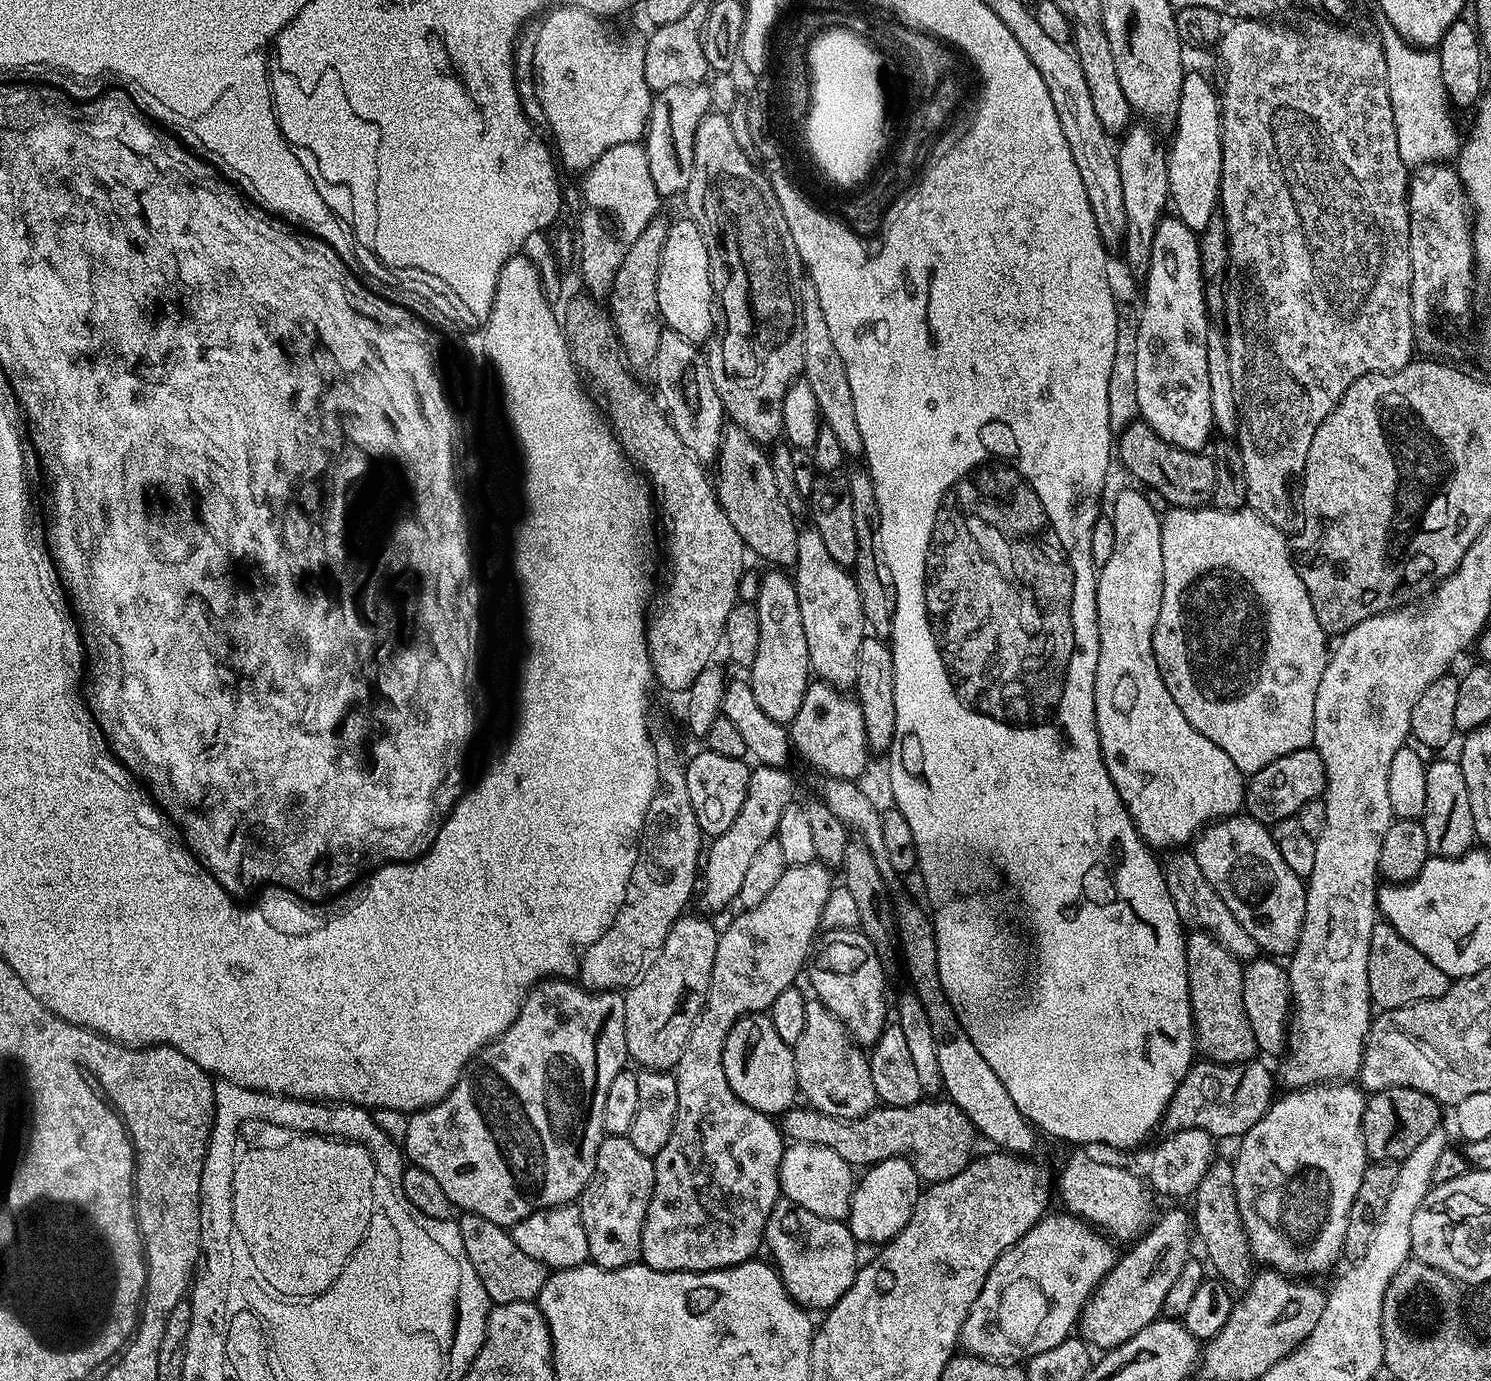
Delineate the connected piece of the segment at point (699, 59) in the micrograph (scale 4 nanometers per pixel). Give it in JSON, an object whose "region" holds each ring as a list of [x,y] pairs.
{"region":[[[697,2],[676,22],[653,27],[652,37],[644,49],[644,77],[653,93],[662,92],[679,84],[699,84],[709,75],[708,59],[704,53],[704,29],[708,23],[709,5]]]}

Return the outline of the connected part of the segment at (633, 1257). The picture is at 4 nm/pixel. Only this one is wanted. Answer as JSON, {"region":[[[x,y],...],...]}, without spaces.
{"region":[[[605,1135],[598,1146],[594,1174],[578,1201],[591,1263],[600,1268],[625,1268],[640,1260],[642,1226],[655,1177],[653,1157],[640,1153],[627,1136]]]}

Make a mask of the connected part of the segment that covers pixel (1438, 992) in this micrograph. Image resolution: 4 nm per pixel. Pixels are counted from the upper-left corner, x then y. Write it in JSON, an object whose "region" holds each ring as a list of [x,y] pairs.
{"region":[[[1377,922],[1370,934],[1368,963],[1368,989],[1372,1003],[1377,1009],[1401,1008],[1413,1004],[1415,1000],[1437,1000],[1442,998],[1442,994],[1446,994],[1449,983],[1450,978],[1447,974],[1438,970],[1438,966],[1434,966],[1434,962],[1430,962],[1430,958],[1422,954],[1422,950],[1414,950],[1414,946],[1410,946],[1410,942],[1406,942],[1406,938],[1402,938],[1402,934],[1398,934],[1398,930],[1394,930],[1387,922]]]}

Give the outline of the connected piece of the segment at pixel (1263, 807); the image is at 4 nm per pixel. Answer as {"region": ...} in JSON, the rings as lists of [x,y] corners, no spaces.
{"region":[[[1311,747],[1294,750],[1247,777],[1244,808],[1247,815],[1253,816],[1258,823],[1271,826],[1295,816],[1298,809],[1306,806],[1306,802],[1321,799],[1325,786],[1326,766],[1322,764],[1322,758],[1316,749]]]}

